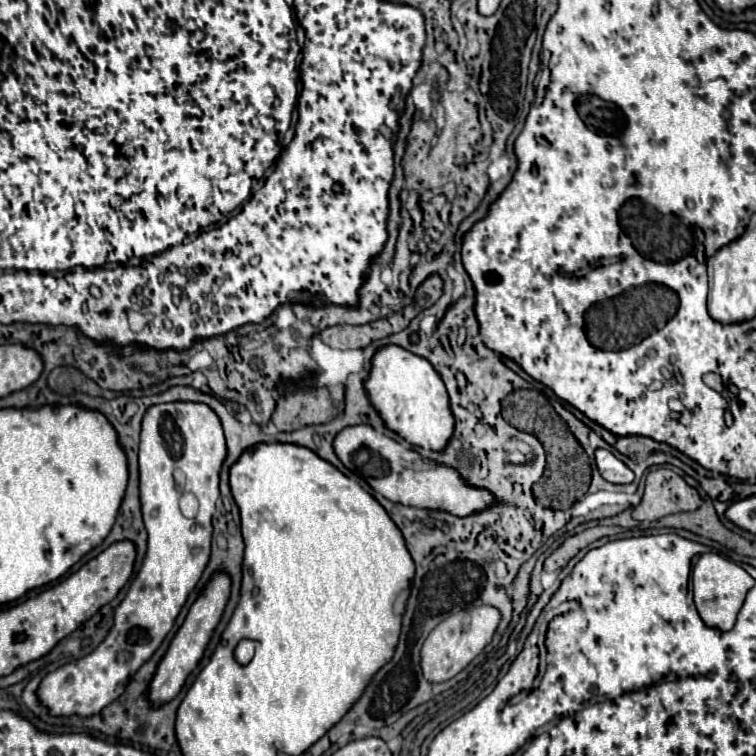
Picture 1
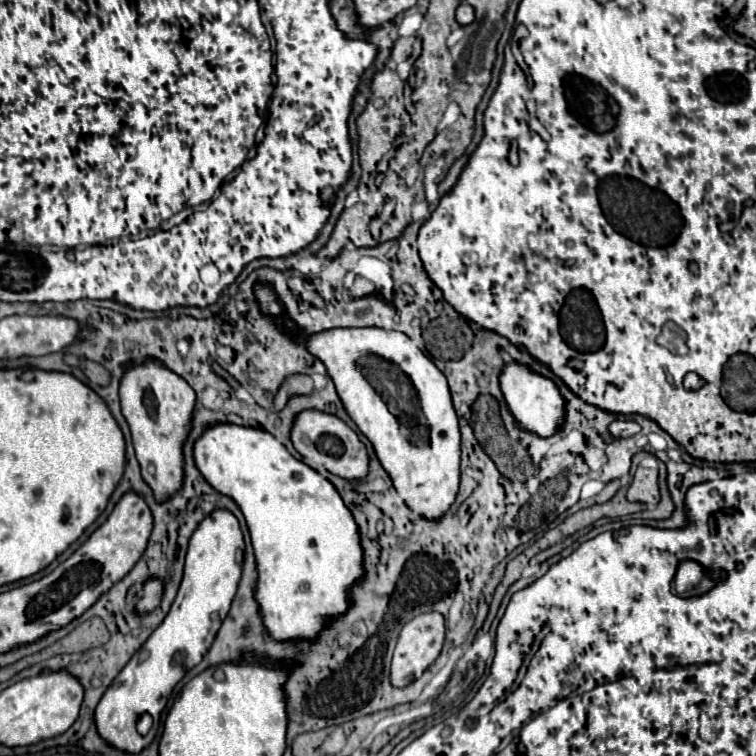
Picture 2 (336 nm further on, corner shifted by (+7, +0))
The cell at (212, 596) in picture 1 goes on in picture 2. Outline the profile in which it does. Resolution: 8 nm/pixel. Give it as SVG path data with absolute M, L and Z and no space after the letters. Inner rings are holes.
M217 509L199 523L189 541L185 575L171 611L167 613L165 621L151 633L145 645L131 657L123 671L113 679L111 687L105 691L103 699L97 705L95 723L99 735L107 743L129 753L139 753L153 741L153 731L149 735L139 735L135 725L143 713L149 713L153 717L161 715L173 687L191 667L195 667L203 659L203 655L211 647L211 641L215 639L219 625L227 617L237 591L241 577L239 551L243 551L243 547L243 533L233 513Z

